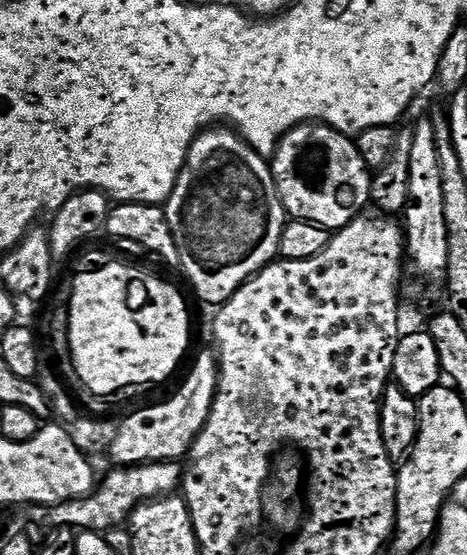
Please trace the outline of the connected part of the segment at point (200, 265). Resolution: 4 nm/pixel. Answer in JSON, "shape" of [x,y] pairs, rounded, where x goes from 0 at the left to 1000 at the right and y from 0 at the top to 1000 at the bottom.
{"shape":[[[439,232],[420,245],[420,252],[407,261],[403,281],[394,292],[390,312],[381,319],[381,326],[373,333],[373,341],[364,348],[355,368],[360,384],[360,404],[377,429],[381,441],[383,479],[394,479],[394,495],[411,508],[411,517],[420,523],[420,532],[437,546],[456,546],[469,550],[486,542],[493,535],[501,535],[501,528],[510,528],[510,521],[531,503],[542,503],[563,481],[574,479],[597,461],[600,436],[604,434],[604,413],[612,400],[612,382],[600,350],[591,339],[591,328],[582,317],[582,305],[576,288],[563,279],[555,279],[550,272],[531,256],[522,252],[512,240],[497,232]]]}

